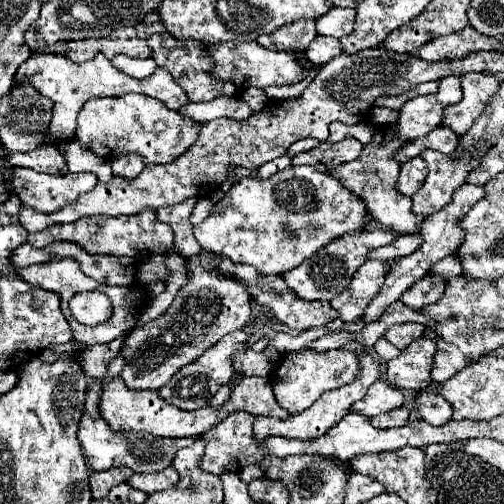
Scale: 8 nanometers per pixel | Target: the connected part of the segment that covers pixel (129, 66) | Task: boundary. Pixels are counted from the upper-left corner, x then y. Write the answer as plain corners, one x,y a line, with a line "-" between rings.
118,55
112,65
116,65
116,69
120,69
122,73
136,77
136,79
144,79
150,77
156,71
156,61
154,59
130,59
126,55

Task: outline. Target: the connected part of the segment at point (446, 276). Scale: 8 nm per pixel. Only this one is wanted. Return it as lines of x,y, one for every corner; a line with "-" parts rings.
450,255
450,257
440,259
432,267
432,271
430,271
430,275
440,275
444,281
450,281
452,277
458,277
460,273
462,273
462,265
460,265
460,261
458,261
456,255

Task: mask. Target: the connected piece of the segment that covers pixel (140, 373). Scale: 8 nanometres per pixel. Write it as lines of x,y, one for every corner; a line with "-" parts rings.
208,253
192,257
188,269
192,277
176,293
168,311
158,319
136,327
130,337
124,339
122,353
124,357
134,357
134,363
128,363
120,371
120,377
132,391
160,391
178,369
196,361
224,335
244,329
252,321
250,295
246,287
238,281
232,281
230,277
220,277
214,271
214,259

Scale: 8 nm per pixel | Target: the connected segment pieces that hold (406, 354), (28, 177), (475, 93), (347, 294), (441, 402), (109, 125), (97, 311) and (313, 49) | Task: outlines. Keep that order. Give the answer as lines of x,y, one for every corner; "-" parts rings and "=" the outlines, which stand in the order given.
416,339
398,357
386,363
386,379
392,387
422,391
432,387
430,371
436,353
436,341
=
16,167
12,179
12,187
20,197
22,205
34,207
44,213
60,211
78,195
90,191
96,183
98,179
92,173
48,175
24,167
=
468,73
460,77
464,97
460,103
444,109
442,125
450,127
458,135
466,133
468,127
488,105
490,97
498,91
498,79
490,73
=
368,259
352,279
350,287
336,295
330,303
340,313
342,321
358,321
372,297
384,285
384,277
388,275
390,265
388,261
372,261
=
418,393
416,405
420,419
430,425
446,425
452,419
452,405
440,393
=
124,95
124,97
96,97
78,115
76,139
100,157
116,159
122,155
138,153
148,165
166,165
186,153
196,141
200,123
188,121
180,113
168,109
164,103
144,97
144,95
=
88,291
88,293
78,293
70,301
70,313
82,325
98,325
108,321
108,317
112,315
112,307
104,293
=
318,37
306,51
306,57
312,61
312,63
320,63
324,65
328,59
340,55
342,49
340,49
340,41
338,39
332,39
332,37

